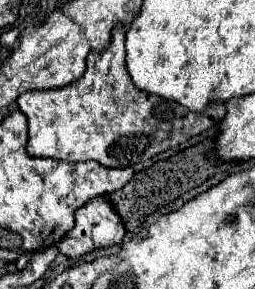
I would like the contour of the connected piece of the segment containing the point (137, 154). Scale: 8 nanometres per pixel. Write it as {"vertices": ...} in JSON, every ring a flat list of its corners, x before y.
{"vertices":[[126,27,112,31,110,47,102,53,92,51,86,59,84,75,62,89,52,91,30,91,18,97,20,111,28,117,28,153,32,157,52,157,60,161,98,161,104,167,132,167,136,163,152,159,156,153,166,151,168,147,176,147,194,135,210,129,224,117,224,103,210,103,206,111,190,111,184,107,184,129,182,129,182,105,174,101,166,101,158,95,146,95,134,87,126,65,124,65,124,35]]}

